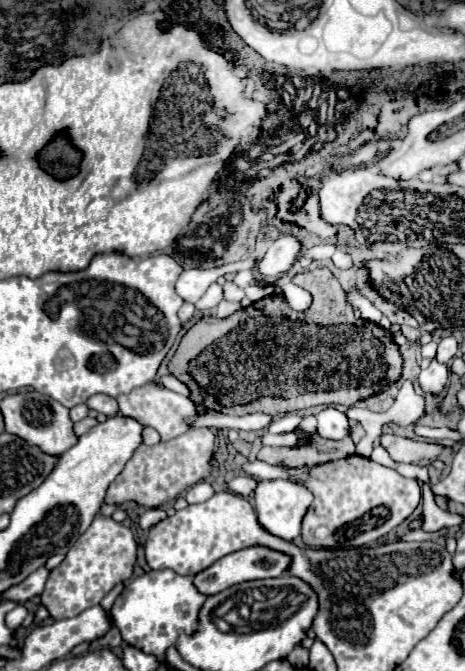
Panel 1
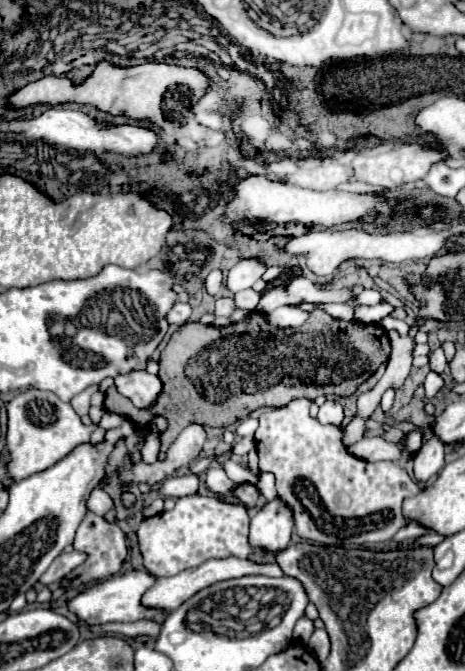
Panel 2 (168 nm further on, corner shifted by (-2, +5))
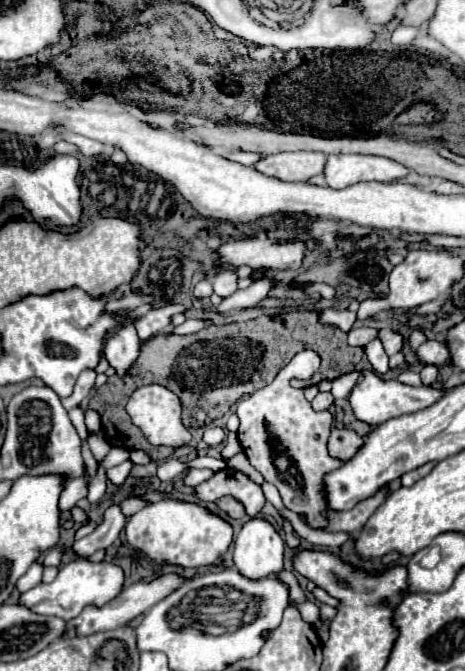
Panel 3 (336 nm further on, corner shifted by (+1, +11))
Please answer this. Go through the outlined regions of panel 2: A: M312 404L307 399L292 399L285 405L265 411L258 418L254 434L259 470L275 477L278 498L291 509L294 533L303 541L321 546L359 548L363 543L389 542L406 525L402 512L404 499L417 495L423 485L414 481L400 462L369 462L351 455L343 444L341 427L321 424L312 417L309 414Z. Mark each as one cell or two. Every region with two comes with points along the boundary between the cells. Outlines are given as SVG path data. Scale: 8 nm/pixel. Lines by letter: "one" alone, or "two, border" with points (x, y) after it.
A: one

